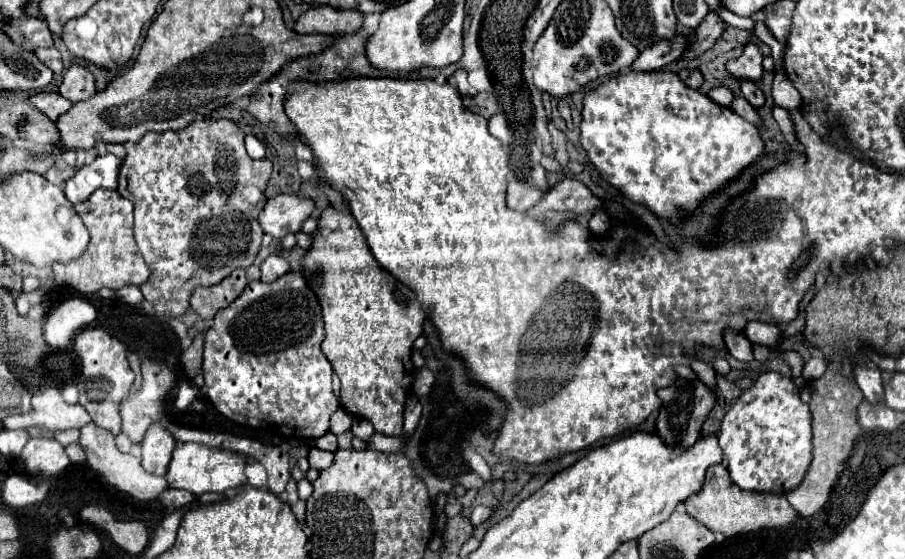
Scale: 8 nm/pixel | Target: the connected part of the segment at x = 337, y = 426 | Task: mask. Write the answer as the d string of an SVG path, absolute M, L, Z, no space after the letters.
M339 408L330 419L330 431L334 434L346 432L352 427L353 418L344 409Z

